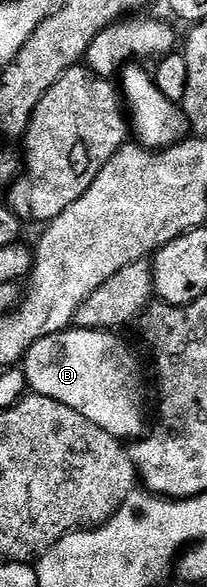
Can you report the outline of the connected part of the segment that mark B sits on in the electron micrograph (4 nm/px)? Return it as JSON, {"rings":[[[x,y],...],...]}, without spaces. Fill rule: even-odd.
{"rings":[[[70,327],[65,332],[41,338],[27,352],[21,361],[27,387],[34,395],[53,398],[69,410],[77,410],[81,418],[89,418],[101,430],[122,440],[140,439],[147,430],[145,426],[145,380],[136,354],[115,332],[98,332],[84,328]]]}

